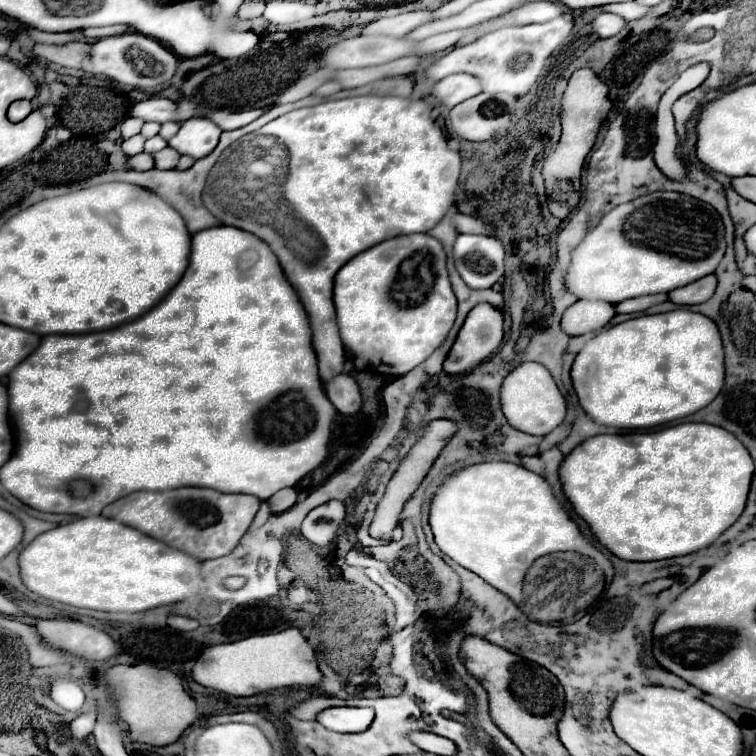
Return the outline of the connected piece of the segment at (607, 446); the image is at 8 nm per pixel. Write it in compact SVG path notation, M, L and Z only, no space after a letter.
M679 423L673 427L659 429L659 431L649 431L649 433L589 437L583 443L579 443L569 455L563 457L563 461L559 465L559 479L563 485L563 493L567 495L575 513L589 525L591 533L597 537L597 541L603 547L607 547L613 555L617 555L619 559L625 559L625 561L657 561L657 559L667 559L667 557L689 555L693 551L709 547L725 529L729 529L745 509L753 471L755 471L755 465L753 465L749 451L733 433L729 433L721 427L715 427L715 425L707 425L707 423Z

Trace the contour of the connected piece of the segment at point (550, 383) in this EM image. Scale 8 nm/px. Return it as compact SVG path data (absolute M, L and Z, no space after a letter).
M521 363L515 367L501 383L501 411L505 413L511 427L533 433L533 431L553 431L565 419L565 399L559 393L551 373L541 363Z

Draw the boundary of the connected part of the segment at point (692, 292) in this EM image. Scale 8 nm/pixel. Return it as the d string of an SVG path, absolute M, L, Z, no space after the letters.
M705 275L681 289L673 289L669 295L669 301L675 305L697 305L697 303L705 303L717 287L717 277L715 275Z

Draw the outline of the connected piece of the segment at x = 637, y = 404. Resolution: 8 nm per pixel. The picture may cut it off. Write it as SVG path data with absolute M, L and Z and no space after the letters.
M687 309L641 315L613 325L585 343L571 367L573 389L583 411L597 423L619 429L651 429L707 407L723 387L725 365L719 329L709 317Z

